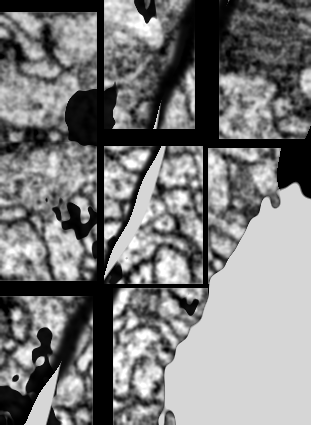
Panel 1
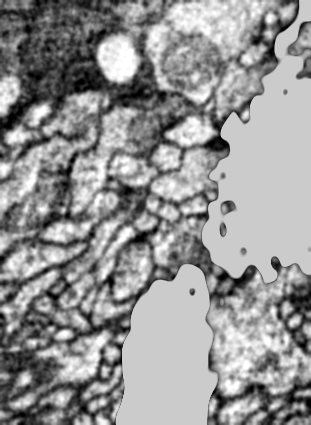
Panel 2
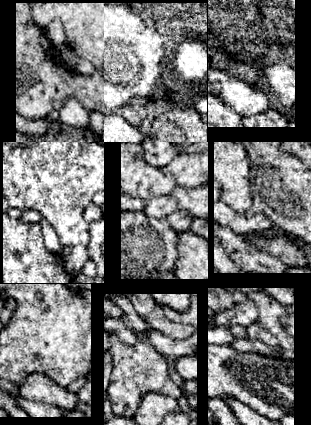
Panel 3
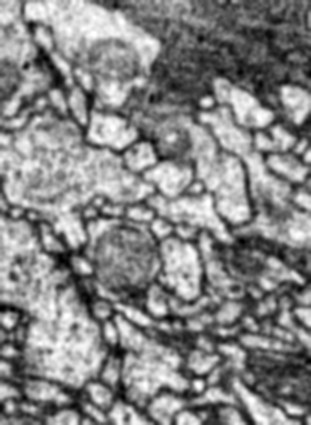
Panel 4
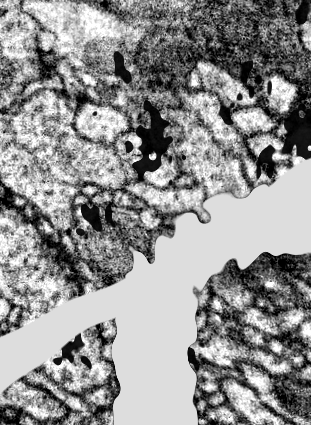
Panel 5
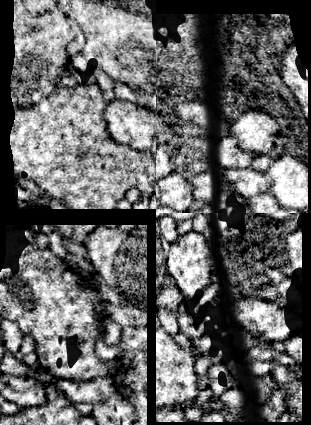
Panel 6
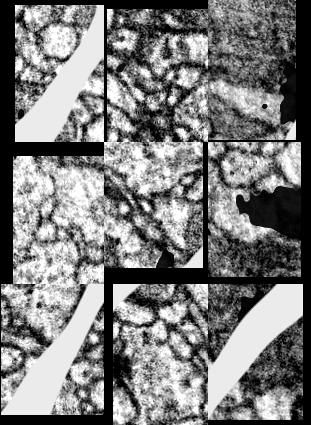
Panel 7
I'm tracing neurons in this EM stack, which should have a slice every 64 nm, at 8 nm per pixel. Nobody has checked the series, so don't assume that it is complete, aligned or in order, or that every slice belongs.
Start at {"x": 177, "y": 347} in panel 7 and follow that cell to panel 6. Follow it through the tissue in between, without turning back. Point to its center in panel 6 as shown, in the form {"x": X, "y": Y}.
{"x": 167, "y": 317}

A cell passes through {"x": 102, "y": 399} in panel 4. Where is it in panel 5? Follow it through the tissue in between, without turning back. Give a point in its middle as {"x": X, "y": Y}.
{"x": 102, "y": 397}

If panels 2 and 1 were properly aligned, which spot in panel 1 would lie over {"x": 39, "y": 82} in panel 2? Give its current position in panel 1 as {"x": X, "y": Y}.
{"x": 277, "y": 75}

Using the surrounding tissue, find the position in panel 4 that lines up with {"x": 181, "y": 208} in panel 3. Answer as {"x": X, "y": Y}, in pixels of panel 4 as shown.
{"x": 165, "y": 213}

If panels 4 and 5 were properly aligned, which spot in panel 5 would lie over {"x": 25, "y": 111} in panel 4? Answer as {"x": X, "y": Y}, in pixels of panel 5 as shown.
{"x": 20, "y": 103}

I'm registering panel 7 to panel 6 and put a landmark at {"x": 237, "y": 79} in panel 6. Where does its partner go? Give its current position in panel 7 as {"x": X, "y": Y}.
{"x": 273, "y": 349}

